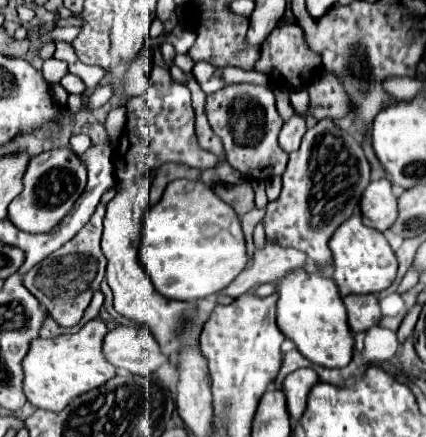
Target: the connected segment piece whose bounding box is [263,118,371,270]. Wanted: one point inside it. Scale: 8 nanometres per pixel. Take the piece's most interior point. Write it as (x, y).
(325, 178)

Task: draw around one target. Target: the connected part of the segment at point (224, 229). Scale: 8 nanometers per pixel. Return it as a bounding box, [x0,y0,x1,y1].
[139,180,245,302]

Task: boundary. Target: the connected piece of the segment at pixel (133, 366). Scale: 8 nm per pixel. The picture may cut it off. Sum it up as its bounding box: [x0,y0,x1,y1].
[103,326,167,376]

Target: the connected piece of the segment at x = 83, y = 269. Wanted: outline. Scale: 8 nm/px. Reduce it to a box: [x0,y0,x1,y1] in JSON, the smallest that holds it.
[23,206,107,326]

